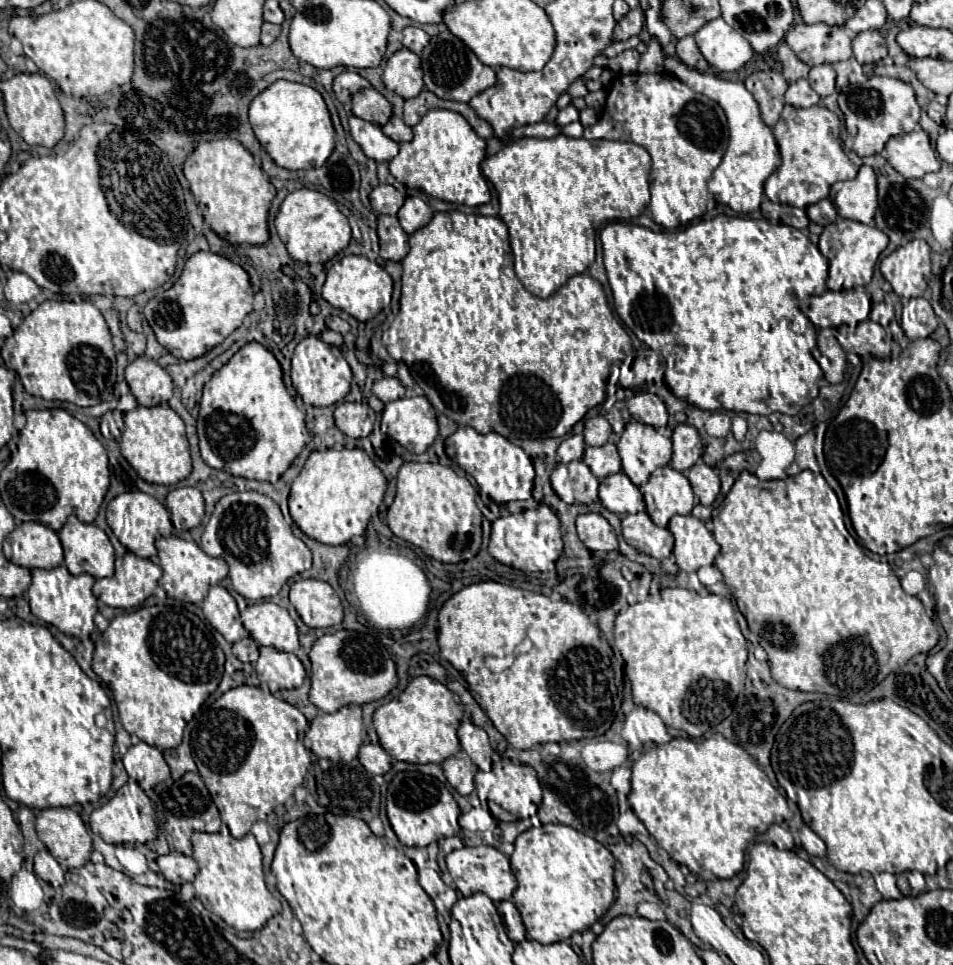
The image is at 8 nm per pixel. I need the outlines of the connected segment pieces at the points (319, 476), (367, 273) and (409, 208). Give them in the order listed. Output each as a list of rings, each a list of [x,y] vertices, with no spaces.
[[[327,449],[327,451],[313,451],[301,473],[297,475],[297,479],[291,485],[291,493],[289,493],[289,513],[291,519],[299,525],[299,529],[325,545],[343,545],[349,543],[351,537],[363,535],[367,529],[367,523],[371,519],[371,515],[377,511],[377,507],[383,501],[387,489],[387,481],[383,477],[383,473],[379,471],[379,467],[369,459],[369,455],[363,449]]]
[[[347,255],[331,265],[327,271],[327,281],[323,285],[323,299],[333,307],[349,313],[357,321],[373,319],[381,309],[390,304],[393,292],[393,280],[389,273],[379,267],[375,261],[359,255]]]
[[[407,197],[405,203],[403,203],[403,207],[399,209],[397,217],[399,217],[401,227],[411,235],[411,233],[415,233],[417,229],[425,227],[431,221],[433,211],[431,211],[431,207],[423,199],[419,199],[419,197]]]

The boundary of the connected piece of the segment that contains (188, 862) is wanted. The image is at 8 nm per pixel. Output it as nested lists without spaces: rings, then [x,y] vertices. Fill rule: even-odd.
[[[169,853],[169,855],[157,857],[157,865],[159,865],[159,871],[163,873],[163,877],[175,885],[193,881],[193,877],[199,871],[193,857],[185,857],[179,853]]]

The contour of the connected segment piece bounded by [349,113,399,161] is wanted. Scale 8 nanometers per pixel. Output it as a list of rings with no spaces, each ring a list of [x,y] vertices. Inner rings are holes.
[[[349,113],[349,131],[363,153],[375,161],[391,161],[399,153],[399,145],[383,135],[379,125],[363,121],[353,113]]]

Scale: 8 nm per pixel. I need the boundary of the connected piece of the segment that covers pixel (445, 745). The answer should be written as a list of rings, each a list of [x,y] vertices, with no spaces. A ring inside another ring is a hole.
[[[421,675],[415,677],[399,697],[377,707],[373,713],[373,725],[381,747],[393,759],[405,763],[443,763],[447,757],[453,757],[461,749],[457,739],[461,717],[463,705],[457,703],[455,693],[451,693],[439,681]]]

